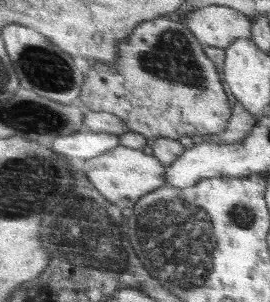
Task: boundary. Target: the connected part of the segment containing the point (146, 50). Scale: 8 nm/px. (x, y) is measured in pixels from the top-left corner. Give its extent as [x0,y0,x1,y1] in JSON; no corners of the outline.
[76,17,231,142]

